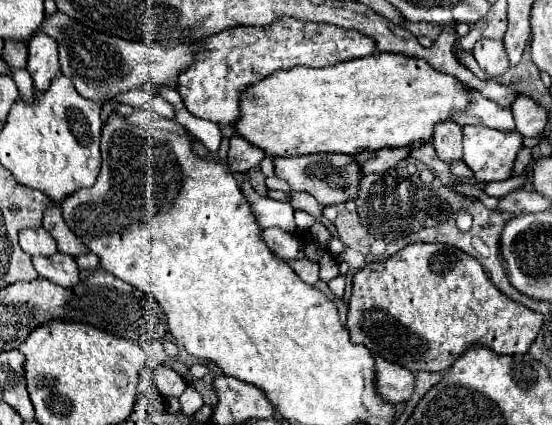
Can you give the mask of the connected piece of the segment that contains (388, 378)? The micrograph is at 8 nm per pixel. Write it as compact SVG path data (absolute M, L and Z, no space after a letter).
M377 357L375 371L377 371L377 391L387 401L405 403L413 395L415 373L411 373L409 369Z

